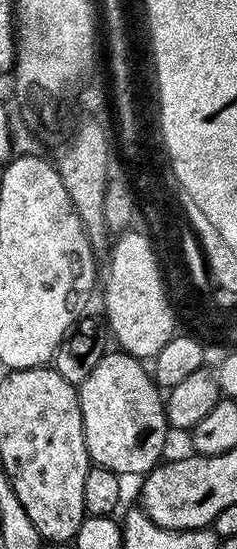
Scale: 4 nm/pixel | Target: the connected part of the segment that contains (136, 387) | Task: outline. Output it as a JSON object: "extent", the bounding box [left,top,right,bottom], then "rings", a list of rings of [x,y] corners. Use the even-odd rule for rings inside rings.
{"extent":[78,353,170,476],"rings":[[[105,353],[98,368],[78,387],[88,456],[95,465],[110,468],[115,474],[144,476],[165,457],[164,445],[170,435],[166,402],[141,359],[112,353]]]}

